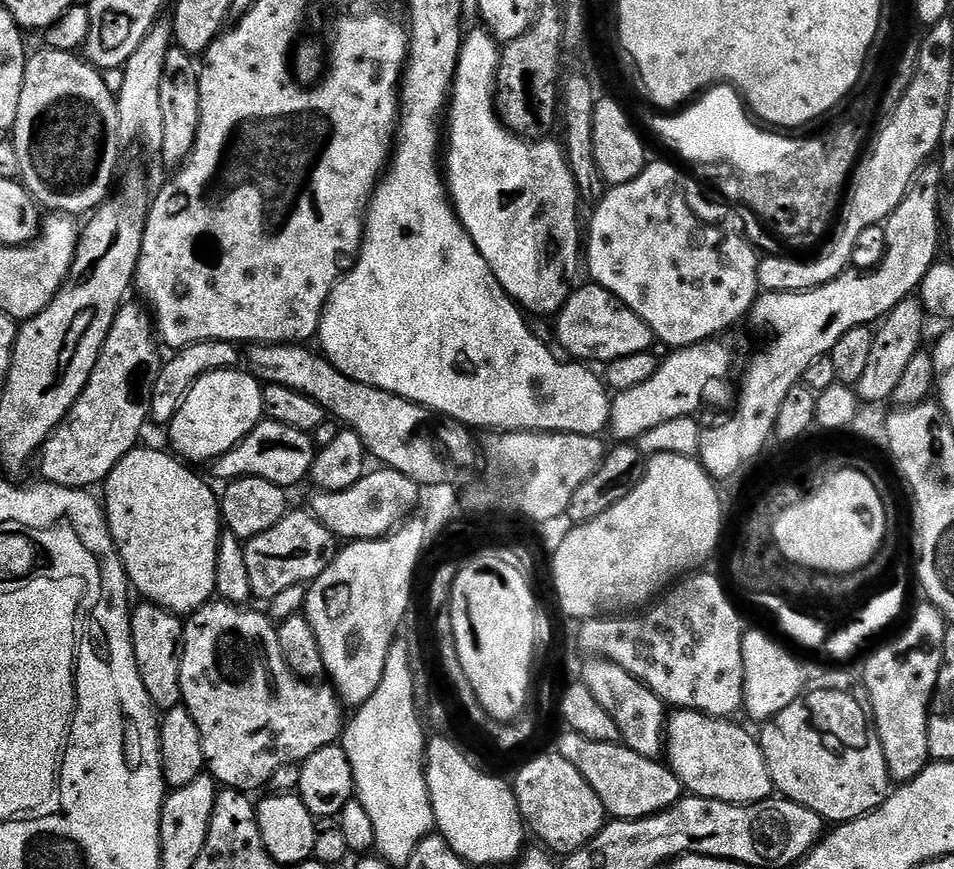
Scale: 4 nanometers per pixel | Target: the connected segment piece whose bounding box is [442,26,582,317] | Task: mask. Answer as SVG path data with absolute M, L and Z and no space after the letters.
M476 26L473 32L465 31L460 41L460 53L456 62L456 76L452 80L452 90L450 99L446 105L446 147L442 152L442 168L446 173L446 191L450 197L450 203L456 209L456 217L460 220L460 224L468 232L468 236L474 242L474 246L478 246L478 250L482 254L482 258L486 258L486 262L490 266L490 270L494 274L494 278L498 278L498 282L504 288L504 292L511 300L515 300L525 313L533 312L536 316L548 316L559 312L560 307L568 301L570 289L573 287L572 279L576 276L576 267L582 264L582 220L580 224L580 208L582 209L582 201L576 183L574 182L574 174L568 165L568 158L564 154L563 147L559 143L556 144L549 138L541 138L538 140L521 140L519 136L513 135L505 128L504 124L496 116L496 108L494 105L494 87L496 84L496 71L500 65L501 49L495 40L484 31L483 27Z

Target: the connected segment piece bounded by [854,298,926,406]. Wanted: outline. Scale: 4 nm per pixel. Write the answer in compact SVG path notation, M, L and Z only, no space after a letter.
M909 298L898 302L898 306L891 308L888 315L879 321L875 329L874 350L870 350L866 371L854 385L861 405L868 406L880 404L883 400L886 402L892 400L898 381L902 378L902 374L906 374L906 366L910 366L910 358L921 351L920 339L924 336L924 320L926 321L926 313L919 299Z

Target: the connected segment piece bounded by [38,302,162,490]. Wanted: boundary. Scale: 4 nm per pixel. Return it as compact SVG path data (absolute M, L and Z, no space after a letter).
M125 303L116 312L110 334L106 334L106 342L98 354L98 362L94 362L94 370L78 402L68 412L68 418L52 431L52 437L40 449L38 465L40 464L41 481L81 490L91 489L91 484L103 485L114 466L118 466L118 462L122 462L122 458L126 458L126 454L130 454L141 443L140 431L143 430L144 423L149 423L152 414L150 398L154 394L154 382L158 382L162 348L158 343L151 315L139 303L136 304Z

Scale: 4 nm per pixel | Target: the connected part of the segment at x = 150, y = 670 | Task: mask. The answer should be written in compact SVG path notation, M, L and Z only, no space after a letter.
M140 602L137 608L135 605L131 614L134 658L138 662L138 674L142 674L142 686L146 686L146 694L150 694L152 699L152 707L157 710L181 707L180 675L185 621L176 613L147 602Z

